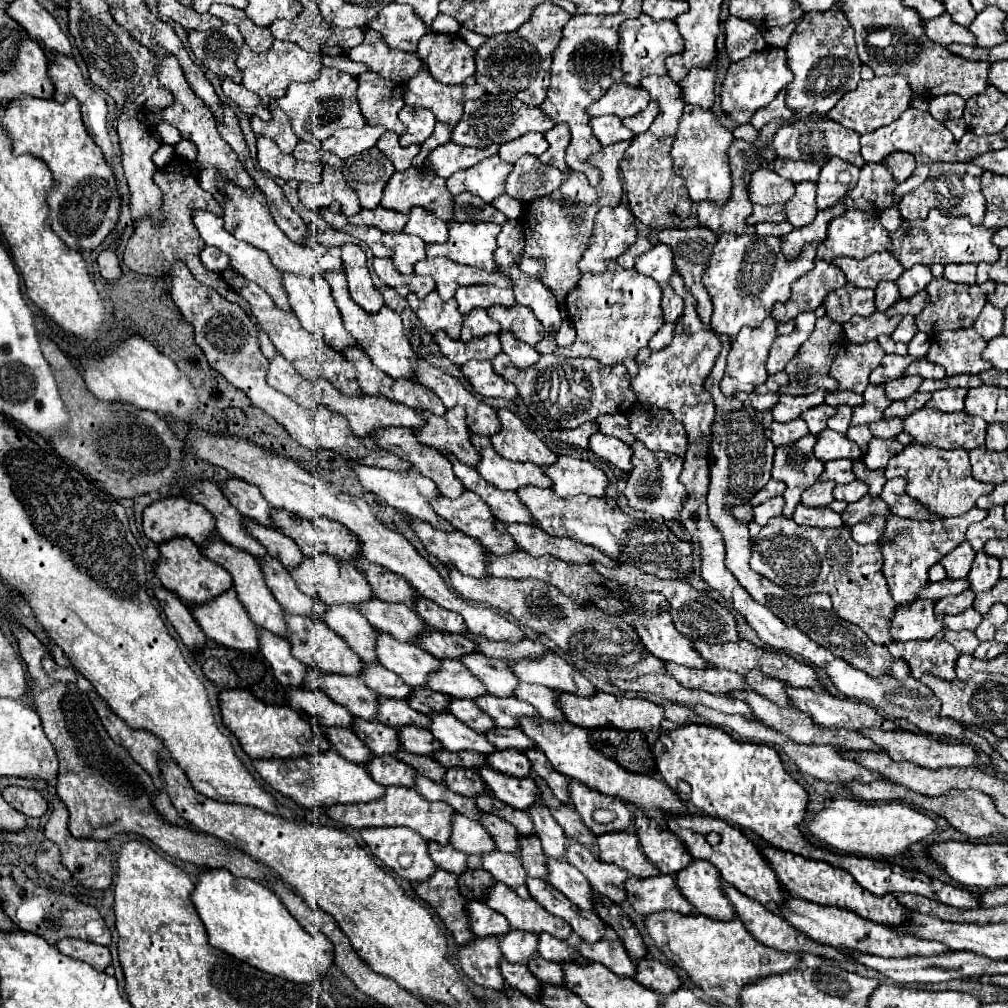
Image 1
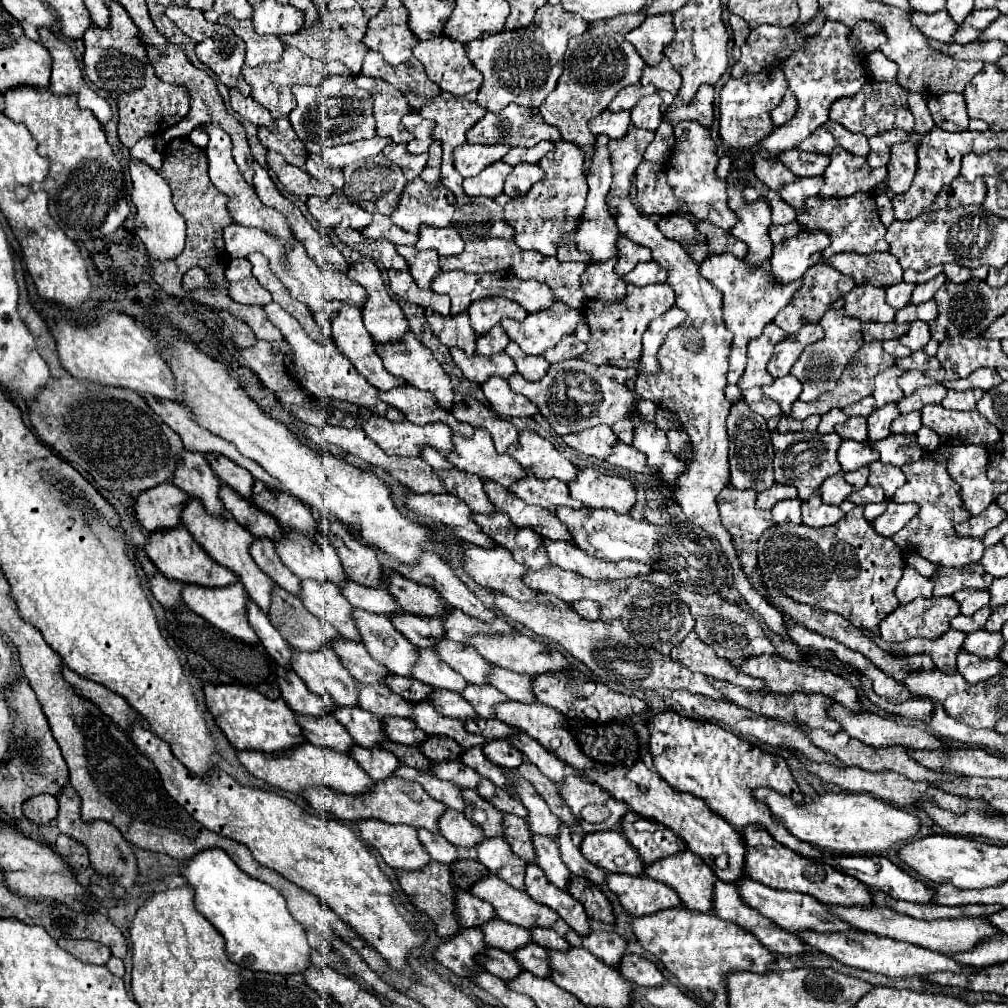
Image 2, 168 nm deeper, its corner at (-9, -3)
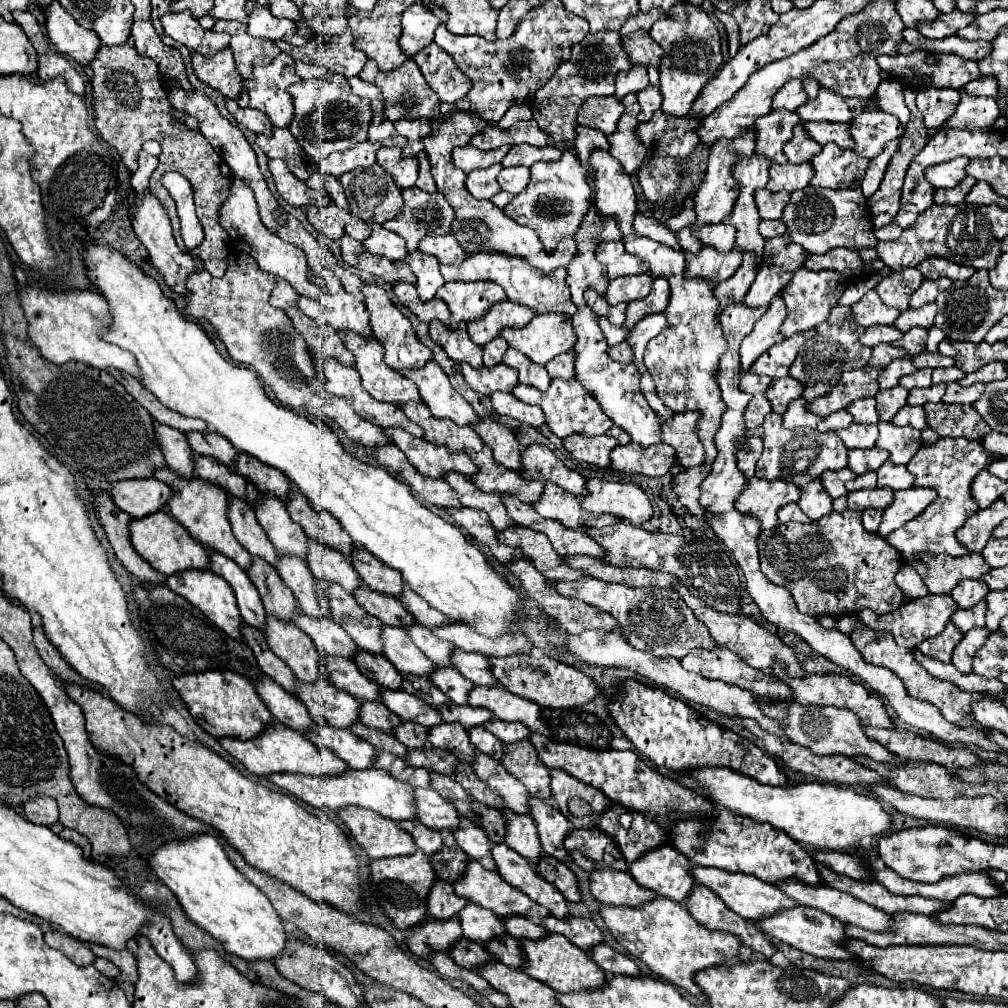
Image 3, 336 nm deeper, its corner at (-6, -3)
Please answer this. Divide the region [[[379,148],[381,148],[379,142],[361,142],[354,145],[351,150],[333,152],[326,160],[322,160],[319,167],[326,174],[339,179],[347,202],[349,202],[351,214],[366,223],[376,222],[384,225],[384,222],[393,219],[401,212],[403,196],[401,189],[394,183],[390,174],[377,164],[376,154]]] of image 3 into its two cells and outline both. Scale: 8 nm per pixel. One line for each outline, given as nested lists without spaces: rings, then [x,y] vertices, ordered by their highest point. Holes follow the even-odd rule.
[[[361,142],[354,145],[351,150],[333,152],[326,160],[322,160],[319,167],[326,174],[339,179],[342,174],[359,169],[369,169],[370,166],[376,164],[376,154],[379,148],[381,148],[379,142]]]
[[[377,163],[370,166],[369,169],[359,169],[342,174],[339,181],[343,186],[347,202],[349,202],[349,211],[360,220],[364,220],[366,223],[376,222],[384,225],[384,222],[393,219],[401,212],[403,205],[402,191],[394,183],[390,174]]]

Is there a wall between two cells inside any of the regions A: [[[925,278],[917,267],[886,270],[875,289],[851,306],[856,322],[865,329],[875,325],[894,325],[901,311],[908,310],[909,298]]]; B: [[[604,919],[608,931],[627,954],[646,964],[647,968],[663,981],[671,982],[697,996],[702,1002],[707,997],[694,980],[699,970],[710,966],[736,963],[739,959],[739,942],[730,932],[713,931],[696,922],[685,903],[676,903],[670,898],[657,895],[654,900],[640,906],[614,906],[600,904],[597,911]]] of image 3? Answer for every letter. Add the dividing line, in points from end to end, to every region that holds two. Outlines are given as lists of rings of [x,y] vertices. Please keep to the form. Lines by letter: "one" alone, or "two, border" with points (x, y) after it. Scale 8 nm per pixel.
A: two, border (875, 289), (877, 295), (886, 304), (901, 310)
B: one

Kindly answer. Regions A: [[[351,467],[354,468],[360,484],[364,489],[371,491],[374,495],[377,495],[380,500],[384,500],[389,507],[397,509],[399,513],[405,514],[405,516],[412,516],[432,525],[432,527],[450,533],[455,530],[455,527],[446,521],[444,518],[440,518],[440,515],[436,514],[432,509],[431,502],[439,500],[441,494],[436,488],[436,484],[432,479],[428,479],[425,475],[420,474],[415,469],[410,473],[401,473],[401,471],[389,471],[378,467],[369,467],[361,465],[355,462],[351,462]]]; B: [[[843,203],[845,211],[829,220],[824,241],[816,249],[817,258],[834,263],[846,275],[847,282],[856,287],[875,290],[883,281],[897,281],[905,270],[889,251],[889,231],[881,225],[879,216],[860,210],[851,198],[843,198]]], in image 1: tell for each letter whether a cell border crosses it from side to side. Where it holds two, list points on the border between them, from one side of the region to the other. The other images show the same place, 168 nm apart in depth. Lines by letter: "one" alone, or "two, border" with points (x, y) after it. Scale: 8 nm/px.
A: one
B: two, border (888, 251), (872, 252), (859, 259), (849, 256), (836, 256), (830, 261)

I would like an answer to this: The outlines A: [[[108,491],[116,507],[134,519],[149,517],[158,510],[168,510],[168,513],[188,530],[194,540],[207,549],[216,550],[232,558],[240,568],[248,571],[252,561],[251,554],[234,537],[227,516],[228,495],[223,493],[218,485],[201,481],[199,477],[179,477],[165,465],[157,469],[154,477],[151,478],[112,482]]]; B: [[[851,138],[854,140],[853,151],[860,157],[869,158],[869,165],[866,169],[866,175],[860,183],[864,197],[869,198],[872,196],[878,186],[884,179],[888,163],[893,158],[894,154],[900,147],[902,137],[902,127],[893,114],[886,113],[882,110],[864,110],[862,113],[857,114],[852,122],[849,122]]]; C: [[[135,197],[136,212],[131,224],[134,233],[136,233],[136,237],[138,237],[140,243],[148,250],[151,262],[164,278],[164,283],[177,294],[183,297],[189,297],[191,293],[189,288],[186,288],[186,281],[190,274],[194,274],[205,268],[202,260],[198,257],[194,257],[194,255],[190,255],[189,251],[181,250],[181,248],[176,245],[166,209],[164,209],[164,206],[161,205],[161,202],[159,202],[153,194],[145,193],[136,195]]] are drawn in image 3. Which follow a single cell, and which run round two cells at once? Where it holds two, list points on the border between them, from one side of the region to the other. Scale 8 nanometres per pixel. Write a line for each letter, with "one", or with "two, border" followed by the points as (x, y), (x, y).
A: two, border (152, 477), (156, 477), (172, 490), (172, 495), (166, 502), (166, 508)
B: two, border (900, 137), (896, 136), (880, 153), (869, 159)
C: one

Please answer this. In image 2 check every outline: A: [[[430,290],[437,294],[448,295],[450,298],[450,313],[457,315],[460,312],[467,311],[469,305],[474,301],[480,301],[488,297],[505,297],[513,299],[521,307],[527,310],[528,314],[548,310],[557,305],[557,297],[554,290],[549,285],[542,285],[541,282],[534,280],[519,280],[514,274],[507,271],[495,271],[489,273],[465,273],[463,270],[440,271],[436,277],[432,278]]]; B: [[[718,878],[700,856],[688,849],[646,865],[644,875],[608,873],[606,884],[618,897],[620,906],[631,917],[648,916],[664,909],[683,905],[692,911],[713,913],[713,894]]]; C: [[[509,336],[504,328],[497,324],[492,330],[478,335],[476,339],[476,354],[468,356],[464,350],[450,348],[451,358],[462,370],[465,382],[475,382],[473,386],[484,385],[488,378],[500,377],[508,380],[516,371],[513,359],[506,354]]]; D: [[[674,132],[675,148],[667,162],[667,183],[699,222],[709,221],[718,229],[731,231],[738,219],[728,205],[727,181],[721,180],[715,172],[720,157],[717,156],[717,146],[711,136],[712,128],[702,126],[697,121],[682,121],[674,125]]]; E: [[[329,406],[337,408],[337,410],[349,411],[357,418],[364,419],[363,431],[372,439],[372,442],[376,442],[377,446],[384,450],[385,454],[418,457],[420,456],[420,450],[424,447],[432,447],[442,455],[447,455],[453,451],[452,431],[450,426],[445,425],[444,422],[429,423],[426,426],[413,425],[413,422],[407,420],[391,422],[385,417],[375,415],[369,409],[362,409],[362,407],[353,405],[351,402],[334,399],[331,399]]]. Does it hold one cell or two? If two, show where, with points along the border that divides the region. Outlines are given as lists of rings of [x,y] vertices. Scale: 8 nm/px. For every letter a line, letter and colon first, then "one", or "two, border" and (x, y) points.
A: one
B: two, border (643, 875), (648, 875), (666, 883), (676, 893), (682, 904)
C: two, border (503, 352), (493, 353), (490, 356), (476, 353)
D: one
E: one

